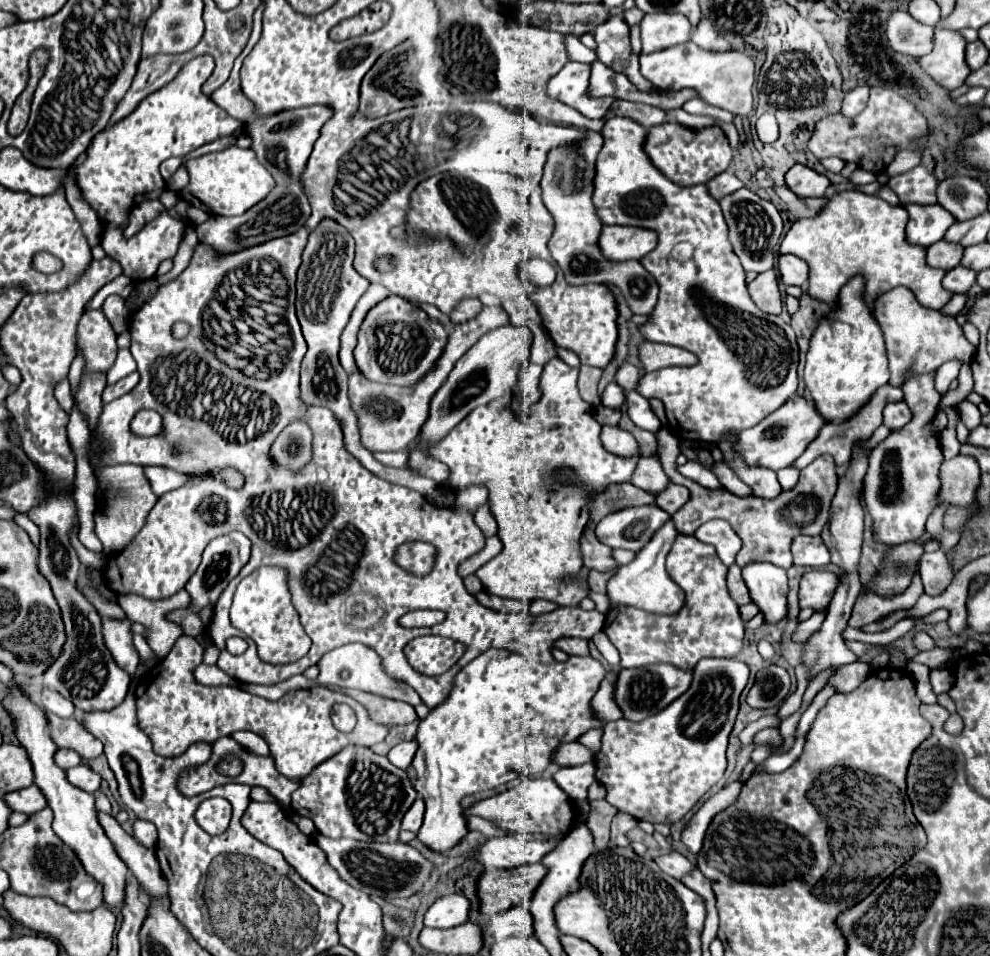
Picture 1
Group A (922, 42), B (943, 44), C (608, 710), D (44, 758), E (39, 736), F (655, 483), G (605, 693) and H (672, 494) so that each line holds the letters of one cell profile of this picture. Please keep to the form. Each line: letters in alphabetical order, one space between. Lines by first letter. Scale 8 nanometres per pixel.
A
B
C G
D E
F
H

